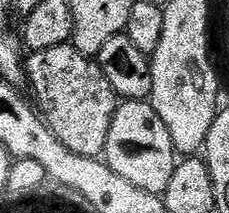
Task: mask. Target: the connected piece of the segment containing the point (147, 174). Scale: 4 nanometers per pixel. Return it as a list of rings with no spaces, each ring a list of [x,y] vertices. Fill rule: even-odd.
[[[130,99],[117,106],[103,158],[118,177],[126,177],[130,185],[138,185],[138,189],[146,189],[158,196],[163,196],[166,185],[170,185],[170,177],[174,177],[178,162],[168,128],[151,103],[142,99]]]

